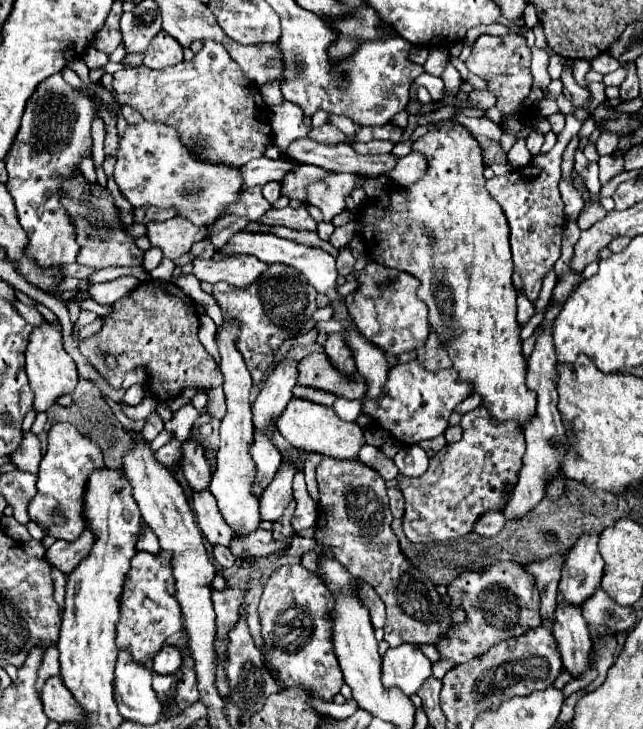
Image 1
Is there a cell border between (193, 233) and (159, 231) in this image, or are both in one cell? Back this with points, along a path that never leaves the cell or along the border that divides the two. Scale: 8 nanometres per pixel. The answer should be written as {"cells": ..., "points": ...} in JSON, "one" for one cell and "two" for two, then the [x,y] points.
{"cells":"one","points":[[176,230]]}

